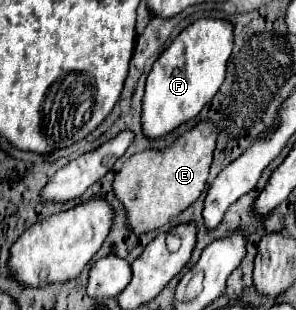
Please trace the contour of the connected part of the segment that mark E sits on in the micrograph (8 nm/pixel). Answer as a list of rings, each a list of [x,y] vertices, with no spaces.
[[[200,121],[196,127],[178,137],[172,147],[164,151],[142,151],[124,161],[112,189],[126,209],[126,223],[132,233],[142,235],[146,231],[164,227],[200,197],[208,181],[214,145],[216,129],[212,121]]]

